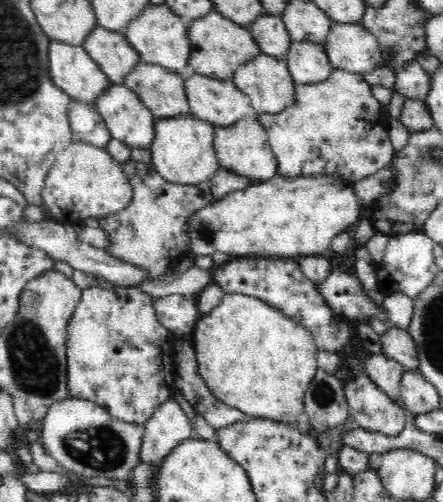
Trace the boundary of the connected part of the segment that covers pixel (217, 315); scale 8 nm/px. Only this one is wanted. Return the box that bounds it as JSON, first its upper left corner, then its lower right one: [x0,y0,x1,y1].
[193,294,319,424]

